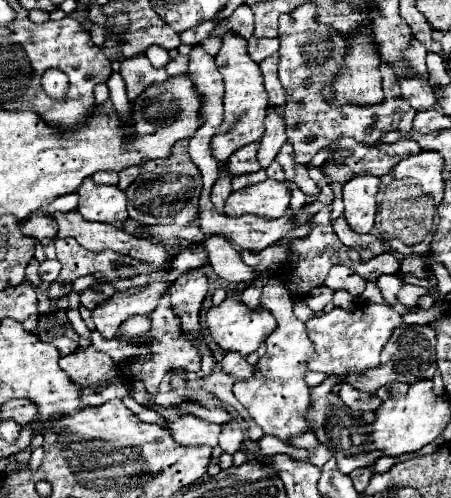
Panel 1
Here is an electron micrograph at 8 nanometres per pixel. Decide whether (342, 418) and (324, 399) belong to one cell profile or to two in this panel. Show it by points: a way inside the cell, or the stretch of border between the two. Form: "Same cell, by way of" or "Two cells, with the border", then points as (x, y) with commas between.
Same cell, by way of (333, 408)

